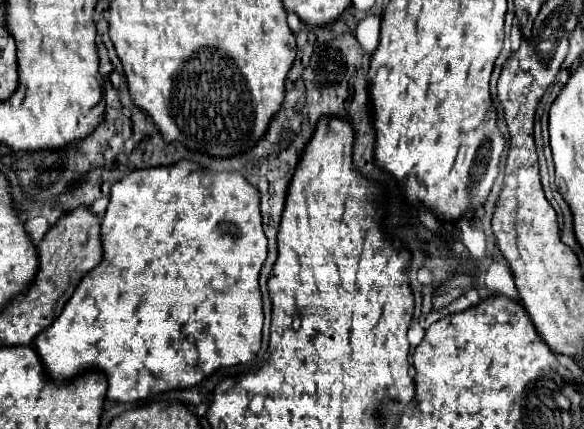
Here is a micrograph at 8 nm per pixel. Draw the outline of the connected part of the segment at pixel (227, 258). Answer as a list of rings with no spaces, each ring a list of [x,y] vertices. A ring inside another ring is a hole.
[[[181,161],[171,169],[137,169],[111,187],[111,201],[101,223],[101,239],[103,261],[81,279],[75,295],[67,301],[61,315],[41,333],[41,337],[33,341],[35,351],[45,367],[47,379],[53,383],[71,383],[71,379],[87,371],[101,371],[107,377],[107,399],[117,403],[133,403],[171,389],[189,389],[201,383],[205,377],[213,375],[217,369],[249,363],[257,355],[263,335],[263,297],[259,289],[259,271],[267,259],[267,237],[261,227],[259,191],[255,191],[253,185],[233,183],[225,193],[209,193],[205,187],[193,187],[189,161]]]

